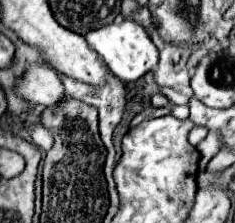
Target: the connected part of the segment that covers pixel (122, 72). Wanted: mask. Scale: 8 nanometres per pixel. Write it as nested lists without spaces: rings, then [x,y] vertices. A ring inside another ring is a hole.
[[[133,19],[113,21],[105,27],[89,31],[85,39],[89,47],[93,47],[101,55],[101,59],[107,63],[111,73],[123,81],[137,81],[139,77],[143,77],[147,71],[151,71],[159,63],[159,53],[157,53],[155,43],[145,33],[145,27]]]

